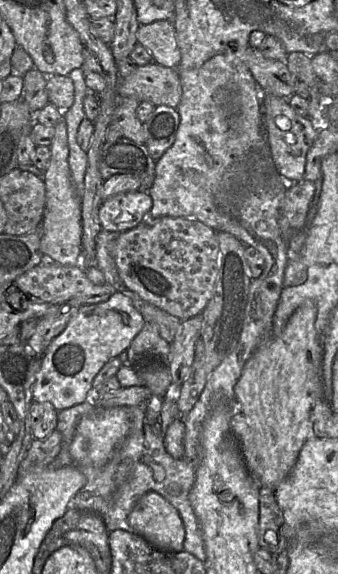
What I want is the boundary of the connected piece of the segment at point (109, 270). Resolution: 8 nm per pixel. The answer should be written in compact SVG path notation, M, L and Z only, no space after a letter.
M102 230L96 238L94 264L103 273L106 283L117 291L127 290L118 274L114 260L114 244L120 233Z

